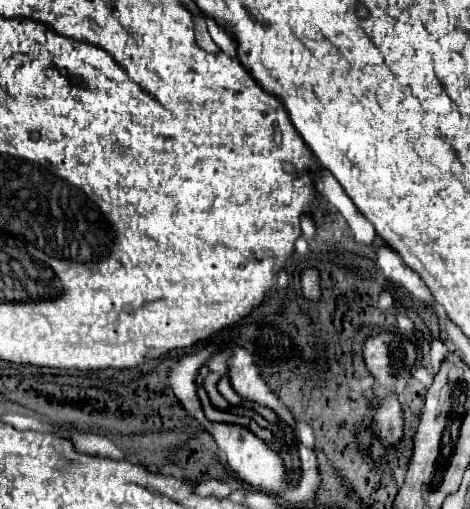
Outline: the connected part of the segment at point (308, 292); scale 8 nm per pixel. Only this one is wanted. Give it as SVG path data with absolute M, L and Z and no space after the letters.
M307 269L303 275L301 275L301 281L303 281L303 295L307 299L313 299L317 301L321 297L321 289L319 289L319 273L315 269Z

